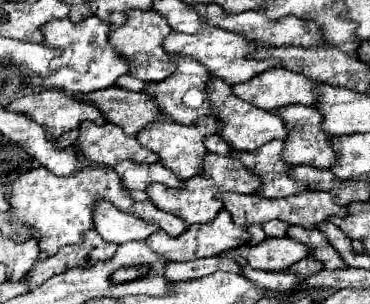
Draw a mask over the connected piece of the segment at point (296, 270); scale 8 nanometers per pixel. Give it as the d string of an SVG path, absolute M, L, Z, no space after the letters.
M309 256L309 258L303 258L303 260L295 262L287 272L295 274L297 278L309 278L309 276L317 274L321 268L323 268L323 266L319 266L319 262L317 262L315 258L311 258L311 256Z

